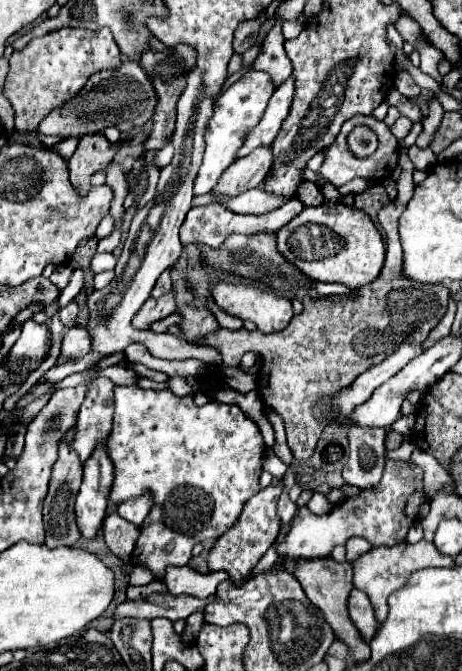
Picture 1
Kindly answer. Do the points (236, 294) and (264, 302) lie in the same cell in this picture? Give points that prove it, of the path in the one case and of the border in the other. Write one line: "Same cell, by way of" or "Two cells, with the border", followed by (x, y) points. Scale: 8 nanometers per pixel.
Same cell, by way of (250, 295)

